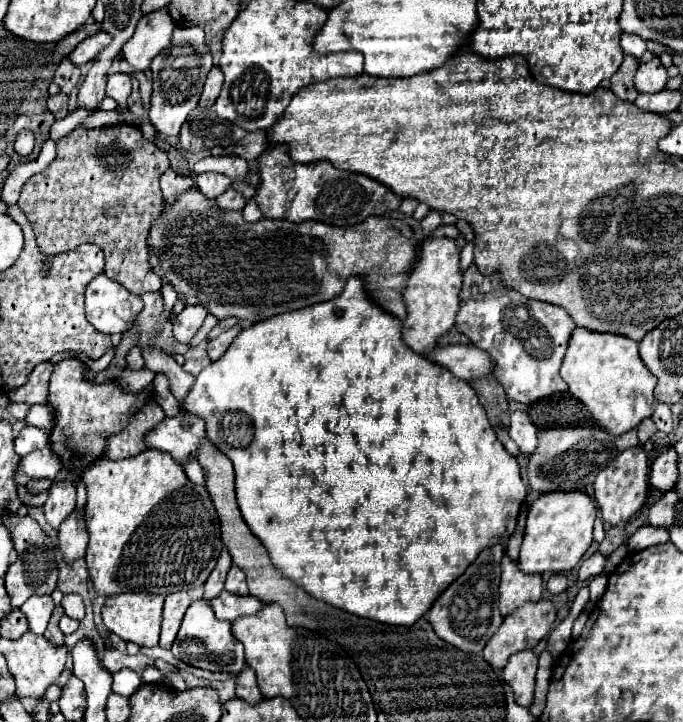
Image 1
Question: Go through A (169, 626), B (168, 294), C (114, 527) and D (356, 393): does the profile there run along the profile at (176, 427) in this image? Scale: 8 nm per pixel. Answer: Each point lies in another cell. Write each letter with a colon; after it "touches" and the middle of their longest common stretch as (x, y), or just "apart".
A: apart
B: apart
C: touches (168, 454)
D: touches (199, 417)

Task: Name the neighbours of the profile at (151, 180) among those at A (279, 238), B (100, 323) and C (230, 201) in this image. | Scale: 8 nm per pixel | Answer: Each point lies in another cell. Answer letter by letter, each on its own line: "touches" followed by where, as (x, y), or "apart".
A: touches (150, 246)
B: touches (120, 284)
C: apart

